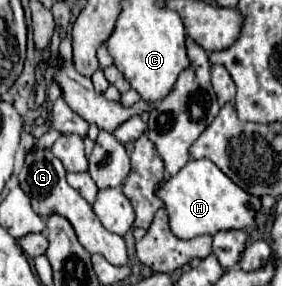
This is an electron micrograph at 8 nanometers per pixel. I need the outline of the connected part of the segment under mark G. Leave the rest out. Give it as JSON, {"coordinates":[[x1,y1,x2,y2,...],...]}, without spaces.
{"coordinates":[[30,147,24,157,22,169,16,177,18,177,22,191,26,191,26,195,30,197,30,201,40,217,50,215,50,211,58,211,60,215,66,215,66,219,70,219,70,223,78,235,78,241,82,243,82,247,86,247,86,251,104,255,106,261,110,261,112,265,126,265,128,263,128,251,126,251,124,239,120,235,108,231,100,223,100,219,94,215,92,205,86,199,82,199,82,195,78,195,78,191,74,191,66,183,66,171,64,171,62,163,48,149,36,151,34,147]]}

